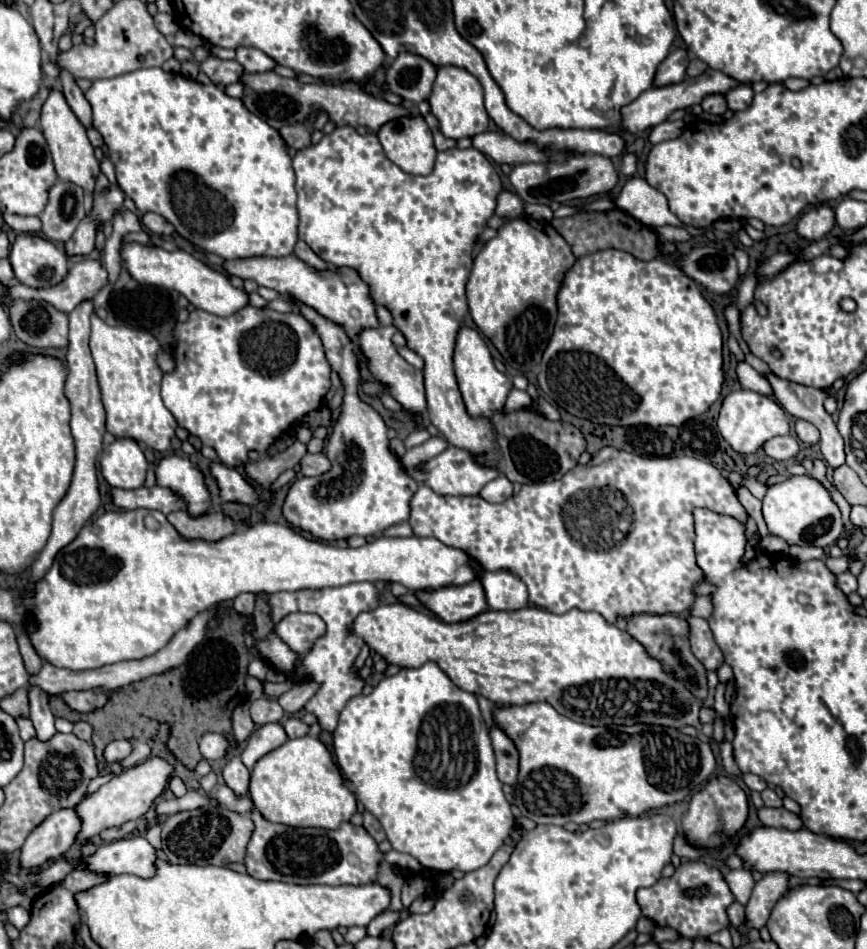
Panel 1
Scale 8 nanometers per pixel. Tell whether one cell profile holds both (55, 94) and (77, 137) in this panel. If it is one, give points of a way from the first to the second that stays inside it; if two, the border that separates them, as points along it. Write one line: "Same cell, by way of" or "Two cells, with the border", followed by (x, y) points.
Same cell, by way of (69, 116)

